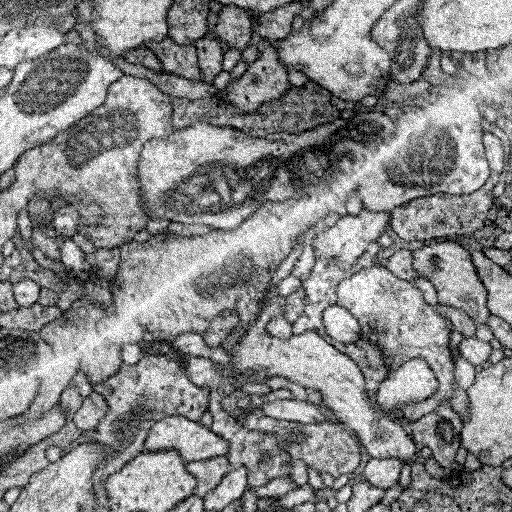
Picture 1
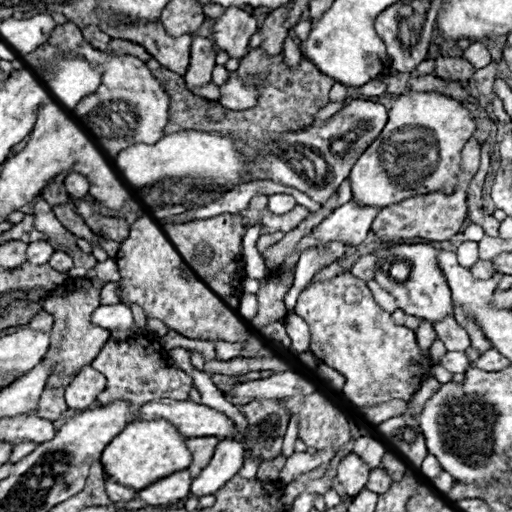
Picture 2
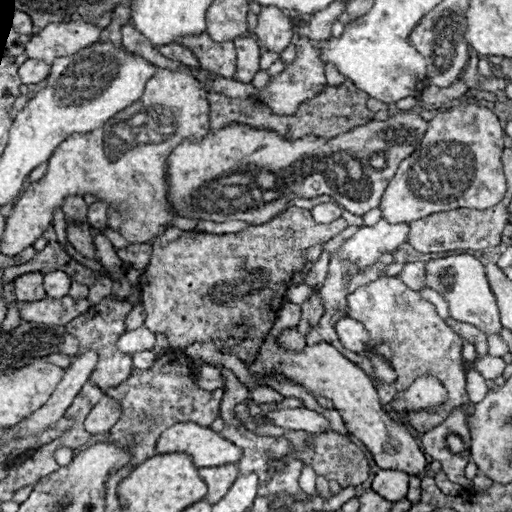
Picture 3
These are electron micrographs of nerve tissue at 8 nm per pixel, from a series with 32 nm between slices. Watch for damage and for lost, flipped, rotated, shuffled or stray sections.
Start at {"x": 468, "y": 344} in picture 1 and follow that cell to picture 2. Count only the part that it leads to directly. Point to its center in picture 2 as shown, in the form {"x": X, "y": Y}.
{"x": 458, "y": 362}

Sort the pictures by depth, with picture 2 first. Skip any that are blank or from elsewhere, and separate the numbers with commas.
2, 3, 1

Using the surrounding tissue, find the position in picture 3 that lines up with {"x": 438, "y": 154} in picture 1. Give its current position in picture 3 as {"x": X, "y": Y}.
{"x": 457, "y": 169}

